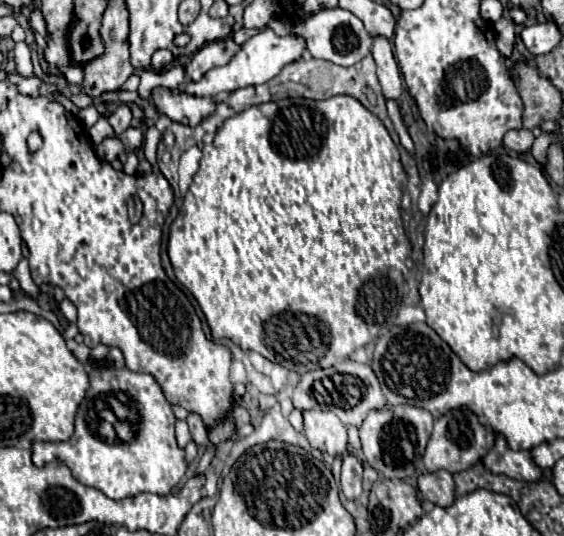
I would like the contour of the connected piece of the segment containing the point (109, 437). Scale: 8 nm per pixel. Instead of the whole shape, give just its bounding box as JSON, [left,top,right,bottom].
[33,362,189,500]

